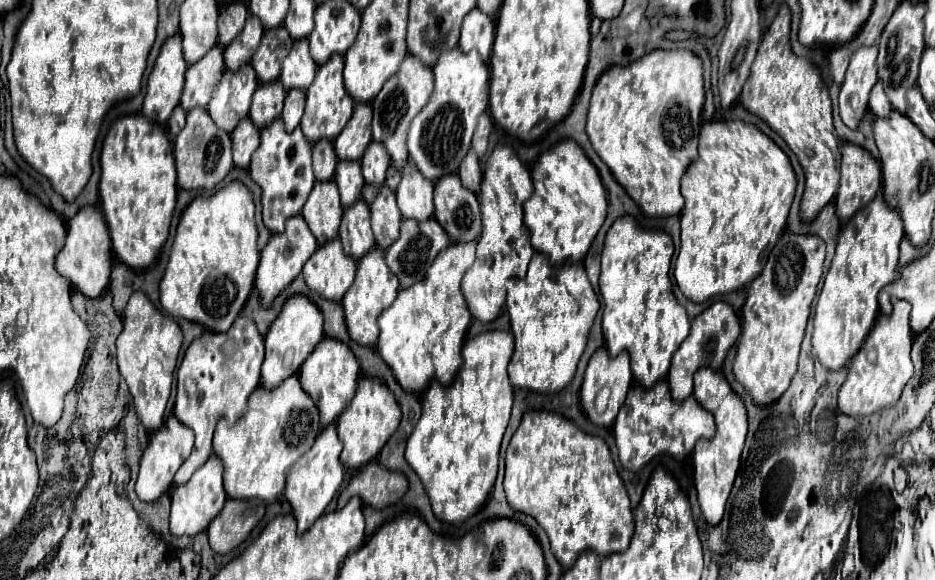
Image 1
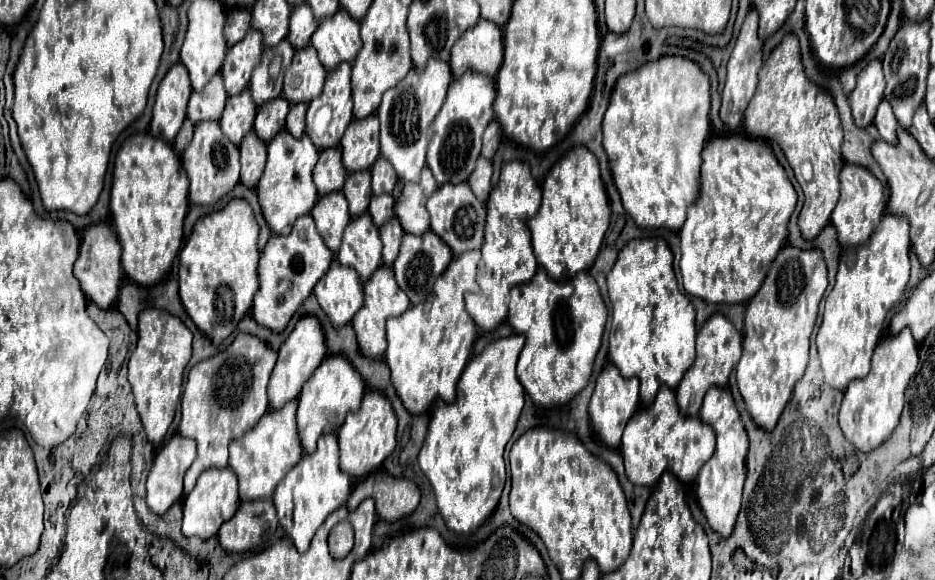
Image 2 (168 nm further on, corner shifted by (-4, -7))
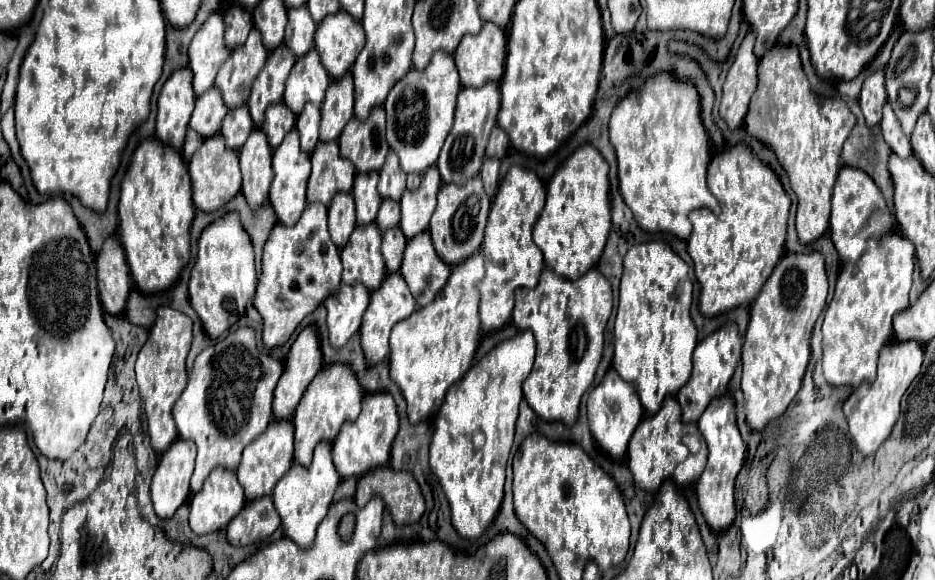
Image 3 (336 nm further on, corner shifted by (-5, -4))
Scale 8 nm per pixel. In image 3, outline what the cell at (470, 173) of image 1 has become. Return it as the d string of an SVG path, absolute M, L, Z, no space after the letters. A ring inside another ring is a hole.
M485 158L481 172L479 172L487 196L495 196L499 186L499 158Z

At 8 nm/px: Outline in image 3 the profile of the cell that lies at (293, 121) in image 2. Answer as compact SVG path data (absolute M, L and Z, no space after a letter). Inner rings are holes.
M307 104L301 110L301 114L297 116L295 128L301 136L301 150L303 152L313 152L313 148L319 142L319 108Z

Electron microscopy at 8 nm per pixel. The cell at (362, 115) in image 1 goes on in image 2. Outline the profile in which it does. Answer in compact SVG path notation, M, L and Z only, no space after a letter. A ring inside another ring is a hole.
M370 115L360 121L354 119L340 141L340 149L344 167L350 173L368 171L370 165L374 165L374 161L380 155L378 115Z

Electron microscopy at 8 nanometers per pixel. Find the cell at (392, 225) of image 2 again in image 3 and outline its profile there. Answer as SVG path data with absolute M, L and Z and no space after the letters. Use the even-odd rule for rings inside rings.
M393 226L393 228L389 228L389 230L383 232L381 254L385 258L385 264L387 264L389 272L399 272L401 258L403 258L403 246L405 244L407 244L407 238L401 232L399 226Z

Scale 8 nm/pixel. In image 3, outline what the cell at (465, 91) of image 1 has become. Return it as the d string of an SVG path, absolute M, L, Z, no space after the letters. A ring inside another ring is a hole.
M485 82L479 88L461 88L455 106L455 122L445 138L441 154L437 158L437 168L443 182L465 182L479 174L479 166L485 160L485 144L491 128L497 124L499 112L499 84Z

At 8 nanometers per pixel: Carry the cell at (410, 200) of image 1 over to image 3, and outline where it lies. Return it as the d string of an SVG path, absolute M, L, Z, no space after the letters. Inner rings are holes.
M435 166L421 174L421 184L415 190L405 190L401 196L401 230L407 238L429 228L435 210L435 196L441 188L441 176Z

